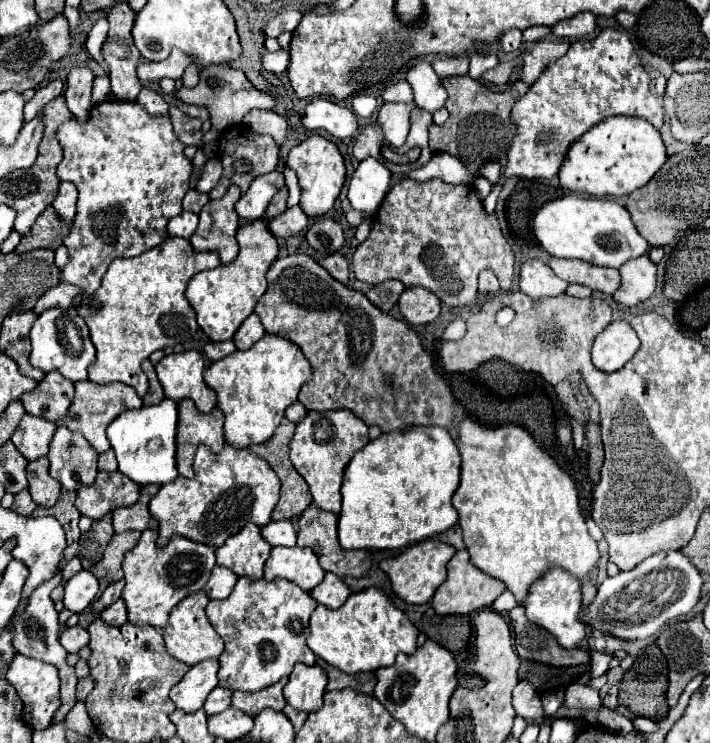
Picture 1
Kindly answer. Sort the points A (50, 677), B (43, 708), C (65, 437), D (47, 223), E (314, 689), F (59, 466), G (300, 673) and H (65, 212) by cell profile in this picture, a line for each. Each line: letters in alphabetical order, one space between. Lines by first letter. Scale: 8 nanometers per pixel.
A B
C F
D
E G
H

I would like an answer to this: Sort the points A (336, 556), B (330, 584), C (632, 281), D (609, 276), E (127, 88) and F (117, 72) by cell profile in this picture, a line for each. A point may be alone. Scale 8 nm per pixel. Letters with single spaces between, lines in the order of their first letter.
A
B
C
D
E F

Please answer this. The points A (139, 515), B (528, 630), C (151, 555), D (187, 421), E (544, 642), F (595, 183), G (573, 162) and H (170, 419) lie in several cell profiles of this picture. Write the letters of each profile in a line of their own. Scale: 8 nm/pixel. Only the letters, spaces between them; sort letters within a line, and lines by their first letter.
A
B E
C
D
F G
H

